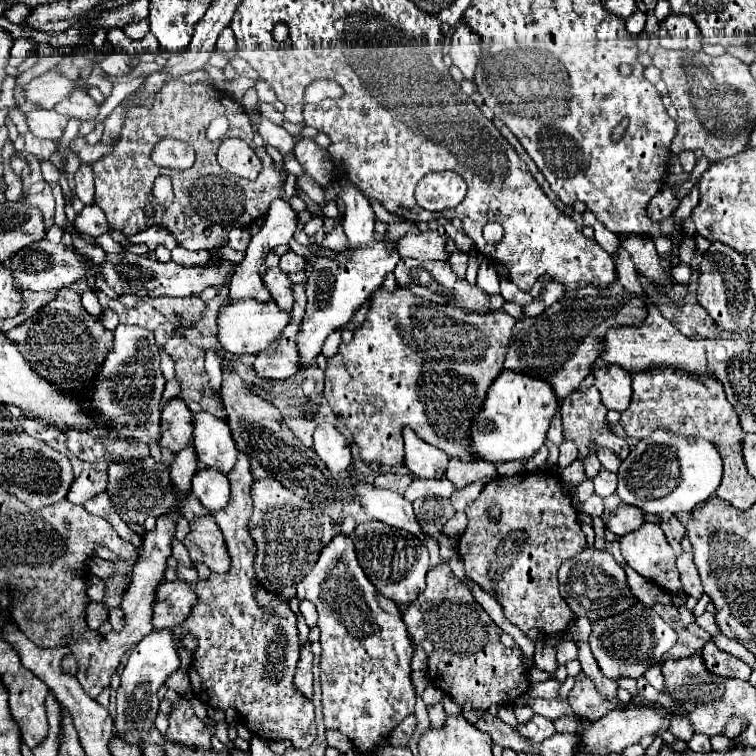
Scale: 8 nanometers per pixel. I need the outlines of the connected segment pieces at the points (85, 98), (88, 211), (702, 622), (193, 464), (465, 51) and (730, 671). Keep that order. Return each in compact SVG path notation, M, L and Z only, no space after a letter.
M71 92L71 96L67 96L67 100L61 100L53 110L87 122L87 116L97 116L99 104L87 92Z
M91 204L91 206L85 206L81 214L77 214L77 220L75 220L75 228L79 232L87 232L91 234L93 238L105 234L109 230L107 226L107 220L105 220L105 214L99 206Z
M705 612L703 616L699 616L699 618L697 618L697 624L699 624L703 630L707 630L709 634L719 634L719 628L717 628L717 622L715 622L715 616L709 614L709 612Z
M191 442L187 448L175 454L175 460L171 464L171 482L179 496L187 496L187 492L191 490L191 478L195 472L197 472L197 456Z
M463 20L457 22L455 32L451 36L449 56L451 56L453 64L463 72L463 76L467 80L473 80L473 70L475 70L477 60L481 56L481 48L479 48L477 36L471 30L467 30Z
M707 642L703 646L701 658L705 662L705 668L709 672L715 672L717 676L739 678L739 680L749 680L749 676L751 676L751 668L743 660L739 660L727 652L721 652L713 642Z

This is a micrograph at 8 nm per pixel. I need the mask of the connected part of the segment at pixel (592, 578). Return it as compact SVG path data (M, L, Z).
M585 548L581 554L567 560L559 568L559 590L575 616L587 616L591 622L615 616L637 600L625 584L623 568L613 560L609 552L599 552L595 548Z

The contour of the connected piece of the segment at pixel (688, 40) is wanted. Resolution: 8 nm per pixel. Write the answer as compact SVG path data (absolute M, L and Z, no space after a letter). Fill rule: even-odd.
M669 14L659 22L659 46L669 50L701 50L701 34L691 16Z

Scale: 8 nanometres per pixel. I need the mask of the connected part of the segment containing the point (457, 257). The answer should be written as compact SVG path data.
M453 252L451 258L449 258L449 264L453 268L453 272L459 276L459 278L465 278L465 270L467 270L467 260L469 260L469 254L465 252Z

